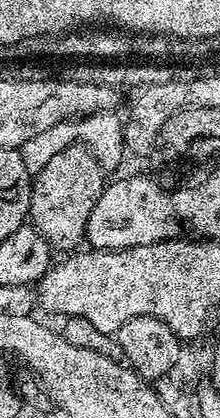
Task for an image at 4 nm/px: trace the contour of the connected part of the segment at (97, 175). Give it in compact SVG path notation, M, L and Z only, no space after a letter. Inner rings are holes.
M84 144L63 148L63 152L51 156L47 165L33 178L28 221L49 241L54 251L76 251L85 242L91 208L95 208L106 185L106 171L102 170L94 151Z

